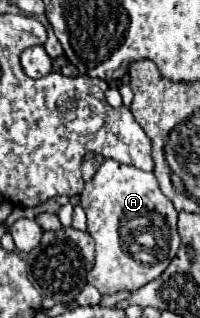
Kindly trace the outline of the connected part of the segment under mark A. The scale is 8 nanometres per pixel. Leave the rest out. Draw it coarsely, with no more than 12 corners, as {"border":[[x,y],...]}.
{"border":[[105,159],[81,207],[103,296],[157,279],[179,249],[153,173]]}

